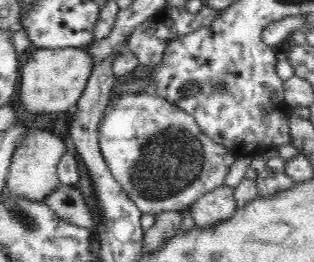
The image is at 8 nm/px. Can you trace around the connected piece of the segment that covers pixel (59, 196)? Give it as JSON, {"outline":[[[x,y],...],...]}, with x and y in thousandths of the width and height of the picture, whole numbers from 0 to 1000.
{"outline":[[[194,698],[159,729],[153,752],[140,752],[140,775],[197,836],[290,885],[306,874],[287,798],[242,710]]]}

